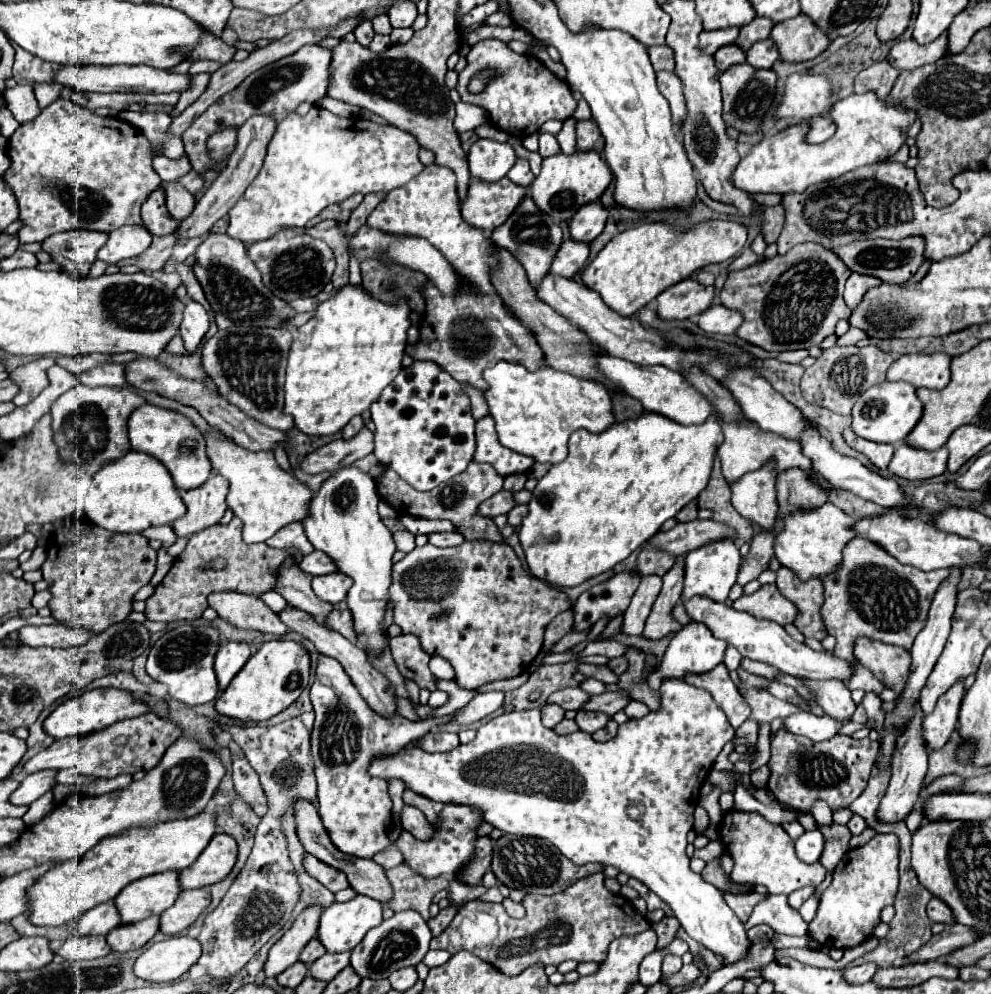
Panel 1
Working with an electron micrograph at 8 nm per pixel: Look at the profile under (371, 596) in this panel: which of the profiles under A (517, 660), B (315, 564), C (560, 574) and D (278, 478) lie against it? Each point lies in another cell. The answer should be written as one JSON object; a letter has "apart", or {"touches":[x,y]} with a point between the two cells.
{"A":{"touches":[391,582]},"B":{"touches":[327,556]},"C":"apart","D":{"touches":[308,508]}}

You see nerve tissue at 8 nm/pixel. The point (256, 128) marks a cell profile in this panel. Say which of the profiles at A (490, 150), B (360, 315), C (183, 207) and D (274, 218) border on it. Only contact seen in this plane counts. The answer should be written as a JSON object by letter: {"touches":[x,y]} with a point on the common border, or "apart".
{"A":"apart","B":"apart","C":{"touches":[191,211]},"D":{"touches":[257,173]}}

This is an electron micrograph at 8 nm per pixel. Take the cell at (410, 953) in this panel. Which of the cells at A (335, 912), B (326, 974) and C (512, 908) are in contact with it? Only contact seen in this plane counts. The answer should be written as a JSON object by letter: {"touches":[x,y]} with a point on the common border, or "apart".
{"A":{"touches":[366,934]},"B":{"touches":[349,958]},"C":"apart"}

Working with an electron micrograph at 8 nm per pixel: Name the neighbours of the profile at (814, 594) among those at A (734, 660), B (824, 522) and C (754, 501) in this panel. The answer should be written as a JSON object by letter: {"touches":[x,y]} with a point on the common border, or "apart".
{"A":"apart","B":{"touches":[799,577]},"C":"apart"}

